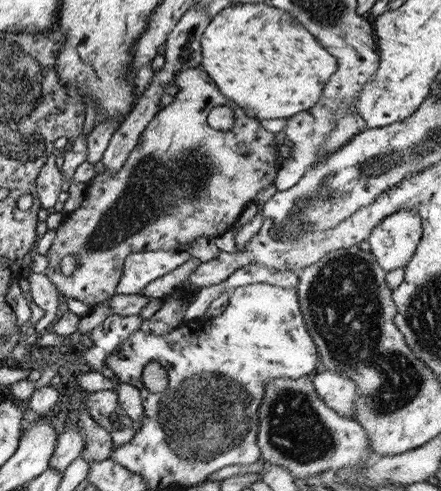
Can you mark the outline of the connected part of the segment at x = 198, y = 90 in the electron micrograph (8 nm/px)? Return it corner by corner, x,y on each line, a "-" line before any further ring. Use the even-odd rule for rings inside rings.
180,65
173,85
180,89
174,95
171,106
161,108
148,123
124,165
114,173
104,170
94,176
86,188
80,208
64,217
56,229
56,238
45,255
49,259
49,267
44,275
56,284
61,308
59,315
65,311
70,298
92,307
116,293
123,274
123,263
131,253
182,251
198,237
224,235
236,224
244,209
253,203
254,197
276,179
281,161
275,135
264,129
257,119
248,117
238,105
234,105
235,121
230,131
218,131
208,125
208,111
212,107
230,105
232,101
218,91
202,67
-
66,256
77,257
77,265
70,274
61,270
61,261

